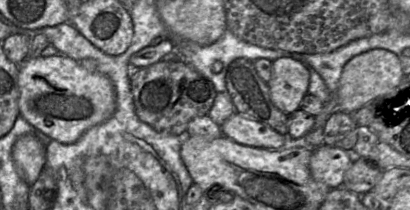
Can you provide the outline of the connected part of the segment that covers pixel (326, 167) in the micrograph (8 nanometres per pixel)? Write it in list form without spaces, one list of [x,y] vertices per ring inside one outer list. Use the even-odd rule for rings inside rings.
[[[322,144],[312,151],[309,169],[312,177],[330,189],[342,187],[353,155],[343,149]]]

